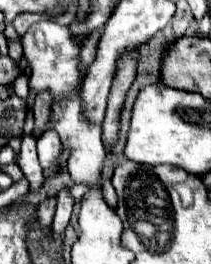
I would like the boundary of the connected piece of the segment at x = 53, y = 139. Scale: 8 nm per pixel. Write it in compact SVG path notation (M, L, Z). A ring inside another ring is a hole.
M47 130L39 140L37 140L37 152L39 152L39 162L43 168L51 168L59 156L61 140L55 130Z

